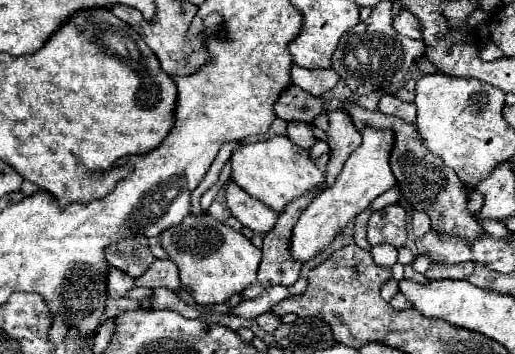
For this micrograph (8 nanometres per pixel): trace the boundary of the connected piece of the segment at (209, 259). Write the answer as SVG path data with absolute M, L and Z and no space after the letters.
M191 214L179 226L171 226L169 230L163 230L161 236L163 236L163 240L161 240L163 248L167 250L169 258L179 266L179 276L181 276L183 286L187 290L191 288L195 302L201 306L221 304L227 298L231 298L233 294L241 294L245 288L249 288L255 282L257 270L259 270L259 260L261 260L261 250L257 246L253 246L251 240L247 240L239 230L235 230L227 224L221 224L219 220L215 220L207 214L203 214L201 218Z

